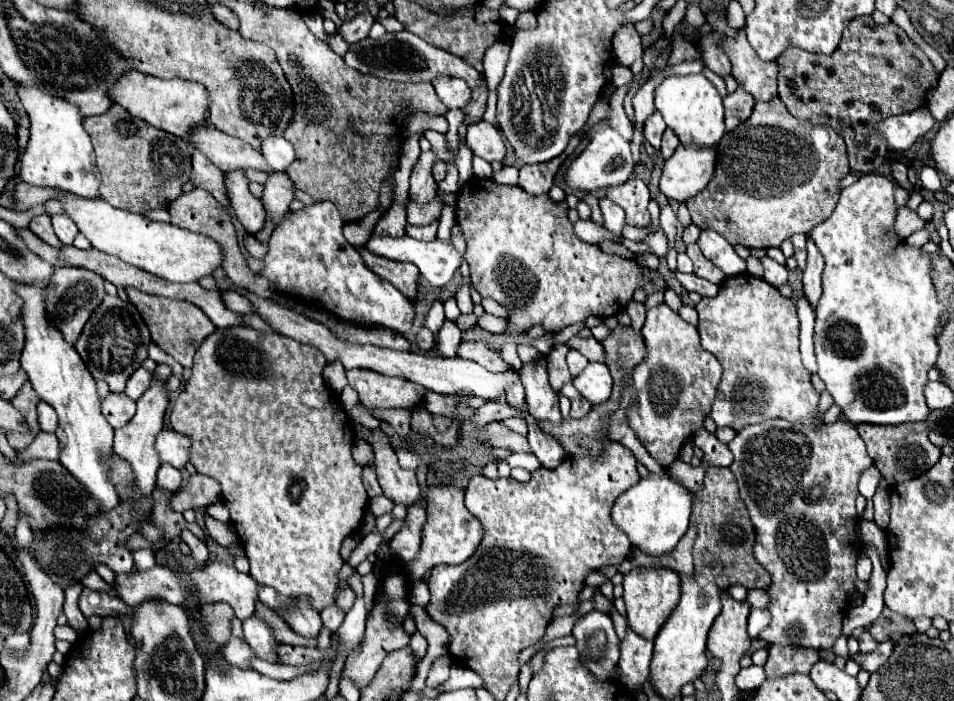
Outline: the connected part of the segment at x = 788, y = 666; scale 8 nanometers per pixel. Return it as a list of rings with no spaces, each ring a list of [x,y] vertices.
[[[770,646],[768,654],[768,662],[764,664],[768,678],[776,678],[790,672],[808,674],[814,662],[820,660],[818,650],[804,646]]]

